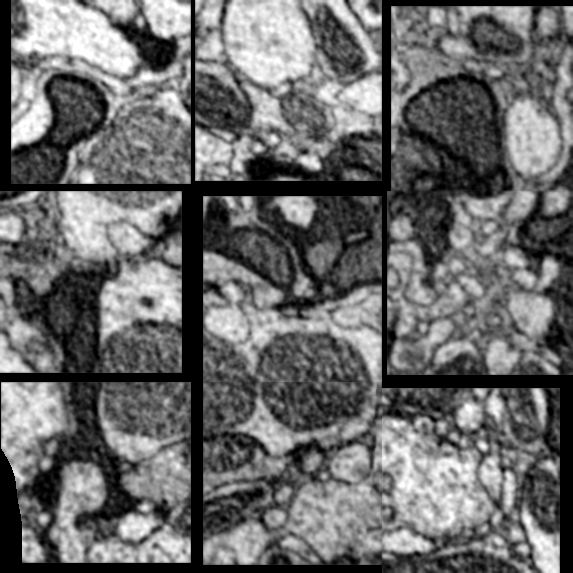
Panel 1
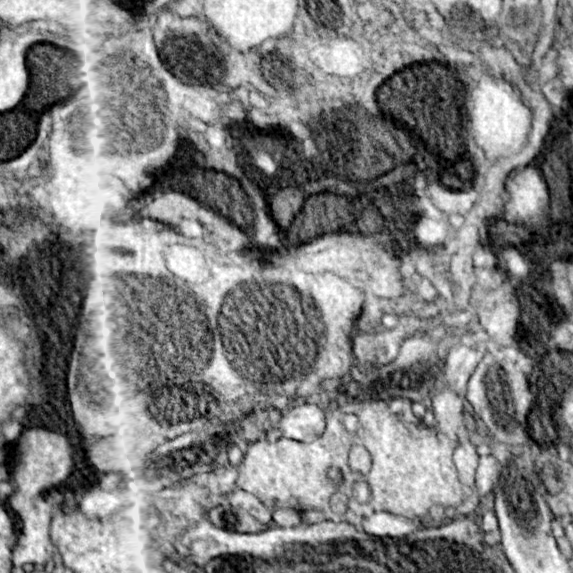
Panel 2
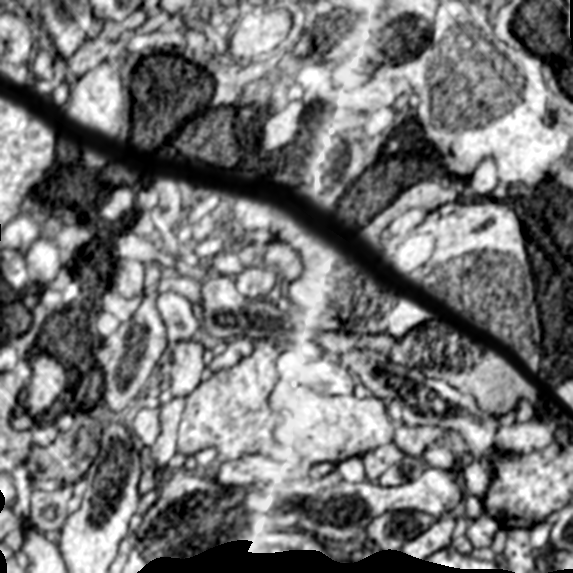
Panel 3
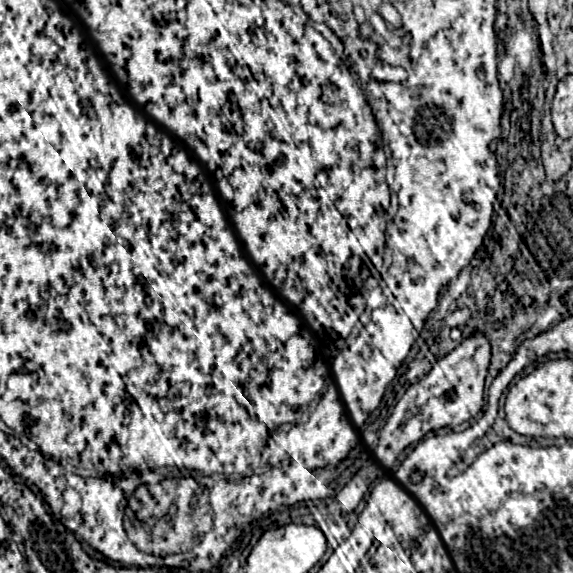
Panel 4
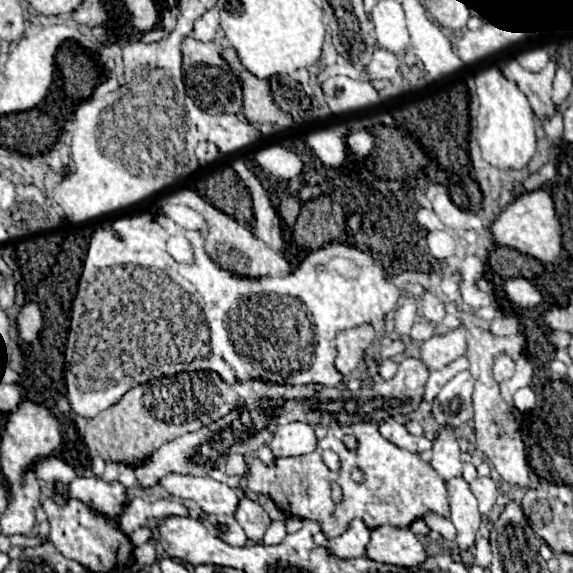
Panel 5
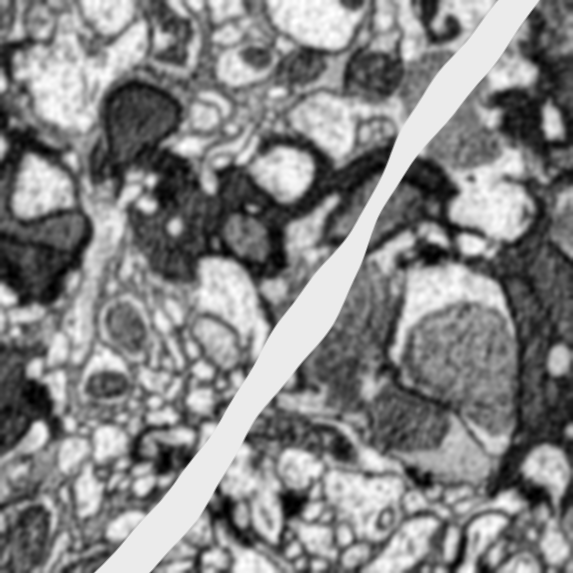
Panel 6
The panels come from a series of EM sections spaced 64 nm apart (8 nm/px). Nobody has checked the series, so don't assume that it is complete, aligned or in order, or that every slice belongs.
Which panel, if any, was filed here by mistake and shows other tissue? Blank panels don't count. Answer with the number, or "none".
4

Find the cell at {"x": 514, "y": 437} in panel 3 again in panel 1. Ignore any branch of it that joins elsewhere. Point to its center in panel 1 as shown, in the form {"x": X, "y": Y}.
{"x": 133, "y": 527}

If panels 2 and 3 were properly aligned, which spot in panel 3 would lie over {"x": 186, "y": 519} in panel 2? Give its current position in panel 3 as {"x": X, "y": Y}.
{"x": 446, "y": 474}

